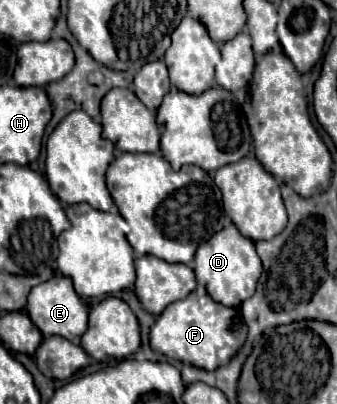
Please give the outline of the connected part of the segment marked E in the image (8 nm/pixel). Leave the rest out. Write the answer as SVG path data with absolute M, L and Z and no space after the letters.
M54 275L52 279L32 287L32 291L28 293L26 313L28 313L28 317L32 317L32 323L44 333L44 337L58 335L72 343L80 343L80 337L82 337L82 333L86 329L86 321L88 321L88 307L78 297L78 293L72 289L72 279L64 277L64 275Z

